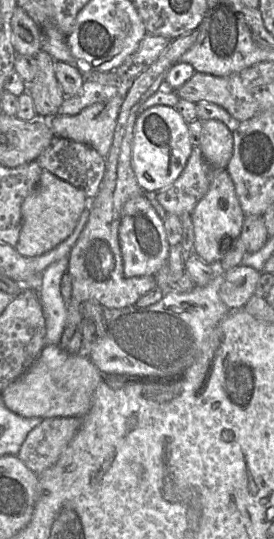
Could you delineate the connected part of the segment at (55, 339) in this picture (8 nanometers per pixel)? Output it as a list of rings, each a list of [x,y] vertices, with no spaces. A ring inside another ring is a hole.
[[[89,205],[81,214],[78,223],[73,231],[73,233],[66,238],[63,242],[61,242],[57,247],[50,250],[49,252],[34,257],[27,258],[27,262],[29,263],[29,267],[35,274],[40,275],[40,289],[38,292],[38,299],[42,307],[42,312],[45,320],[45,345],[59,345],[63,330],[65,327],[66,319],[67,319],[67,308],[66,303],[64,302],[61,292],[60,292],[60,282],[62,276],[65,274],[68,268],[68,254],[71,251],[72,247],[76,243],[78,237],[83,231],[87,221],[89,218]]]

